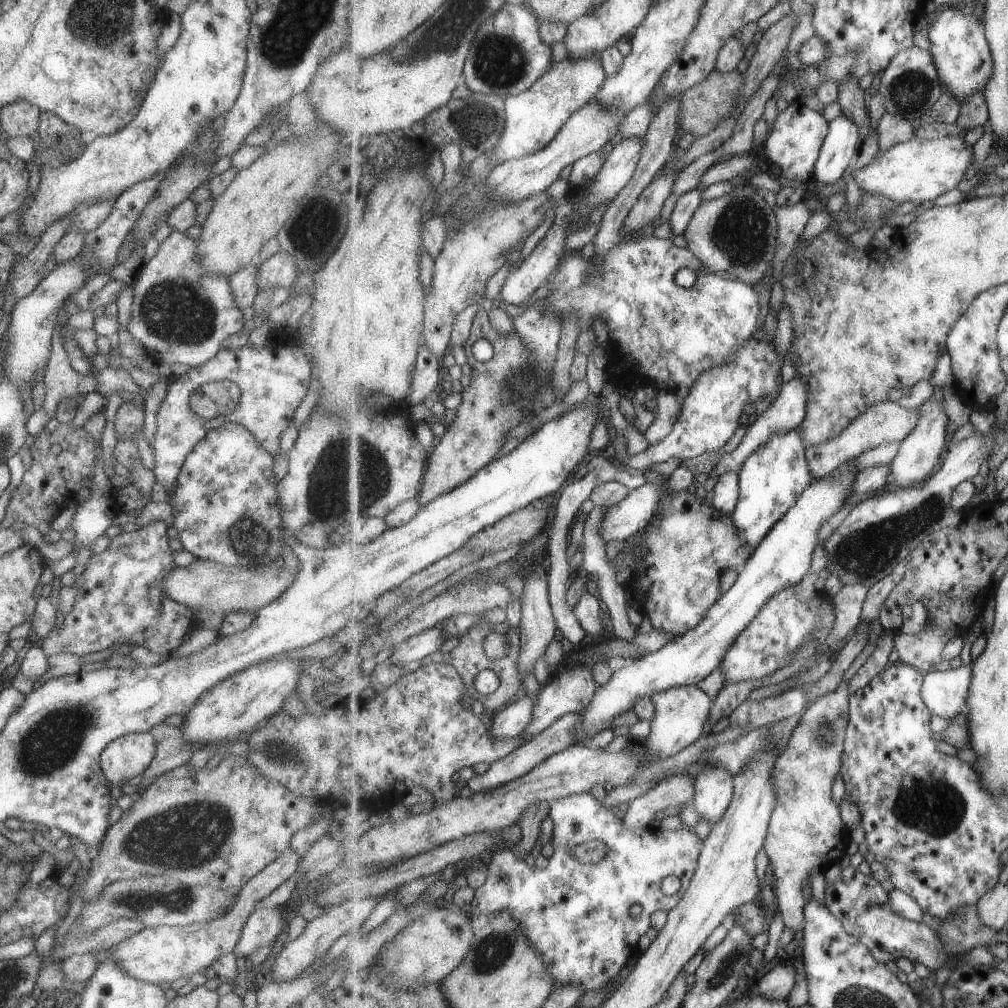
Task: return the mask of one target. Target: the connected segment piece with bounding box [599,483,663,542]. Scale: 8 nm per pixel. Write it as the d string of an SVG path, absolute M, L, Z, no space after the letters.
M645 483L633 489L623 502L607 507L599 534L605 538L605 542L630 540L656 518L661 494L663 486L655 484Z

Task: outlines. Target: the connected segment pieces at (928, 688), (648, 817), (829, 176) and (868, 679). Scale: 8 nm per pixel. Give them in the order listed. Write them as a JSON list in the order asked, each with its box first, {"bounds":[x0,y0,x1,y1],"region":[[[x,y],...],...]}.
[{"bounds":[921,664,972,719],"region":[[[971,664],[946,671],[931,671],[925,674],[921,696],[931,714],[948,719],[955,718],[967,711],[972,680]]]},{"bounds":[621,774,696,828],"region":[[[678,774],[641,794],[628,800],[628,808],[621,818],[627,828],[643,828],[649,822],[659,819],[657,814],[669,806],[691,804],[695,798],[696,779],[691,774]]]},{"bounds":[813,114,861,186],"region":[[[843,114],[843,116],[833,119],[829,123],[829,136],[825,138],[824,145],[820,150],[816,167],[814,168],[813,183],[819,186],[835,184],[841,180],[847,168],[852,167],[855,157],[858,153],[859,145],[861,144],[859,126]]]},{"bounds":[850,625,900,695],"region":[[[890,625],[881,626],[879,632],[881,636],[879,636],[876,648],[850,680],[851,695],[855,694],[857,690],[861,690],[863,686],[871,684],[876,676],[886,670],[891,648],[896,646],[895,640],[899,633],[900,631],[897,628],[893,628]]]}]

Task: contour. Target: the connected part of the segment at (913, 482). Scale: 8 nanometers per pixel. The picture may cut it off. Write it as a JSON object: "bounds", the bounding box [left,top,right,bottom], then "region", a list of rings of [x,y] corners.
{"bounds":[888,395,950,490],"region":[[[931,395],[921,406],[921,420],[917,424],[917,428],[907,436],[907,438],[901,443],[901,450],[895,457],[895,460],[891,463],[891,474],[893,478],[889,481],[888,487],[896,490],[903,490],[905,488],[913,488],[913,486],[921,485],[921,482],[925,482],[927,478],[931,478],[941,465],[941,454],[943,450],[946,450],[950,445],[947,445],[947,424],[949,424],[949,418],[943,410],[943,406],[933,398]]]}

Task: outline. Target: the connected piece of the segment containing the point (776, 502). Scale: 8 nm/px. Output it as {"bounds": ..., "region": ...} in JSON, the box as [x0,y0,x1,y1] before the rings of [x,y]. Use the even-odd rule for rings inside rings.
{"bounds":[732,427,813,553],"region":[[[801,427],[773,434],[773,438],[753,451],[740,470],[739,504],[732,512],[733,524],[740,531],[745,546],[749,546],[754,553],[772,532],[773,526],[796,505],[813,480]]]}

